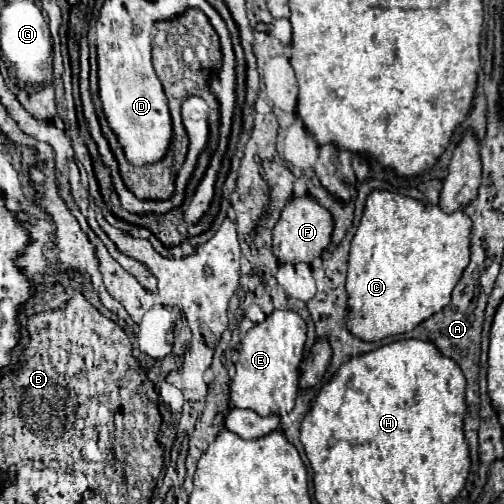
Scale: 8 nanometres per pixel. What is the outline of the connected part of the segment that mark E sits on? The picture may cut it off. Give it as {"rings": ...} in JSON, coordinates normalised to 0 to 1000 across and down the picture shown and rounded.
{"rings":[[[544,615],[520,643],[508,643],[480,675],[480,690],[472,694],[476,714],[468,718],[468,746],[456,762],[456,794],[468,810],[504,813],[512,825],[536,825],[556,817],[575,817],[583,810],[583,794],[591,786],[591,726],[599,718],[607,679],[607,643],[603,635],[575,615]]]}

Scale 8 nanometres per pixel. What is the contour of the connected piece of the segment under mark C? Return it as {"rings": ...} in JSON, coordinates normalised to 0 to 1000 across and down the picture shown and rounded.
{"rings":[[[754,377],[738,381],[726,397],[722,429],[702,464],[690,508],[690,659],[722,679],[750,679],[770,667],[813,659],[833,639],[849,635],[849,627],[889,607],[897,575],[933,516],[933,448],[933,433],[917,417],[881,425],[873,409],[829,401],[810,389]]]}

